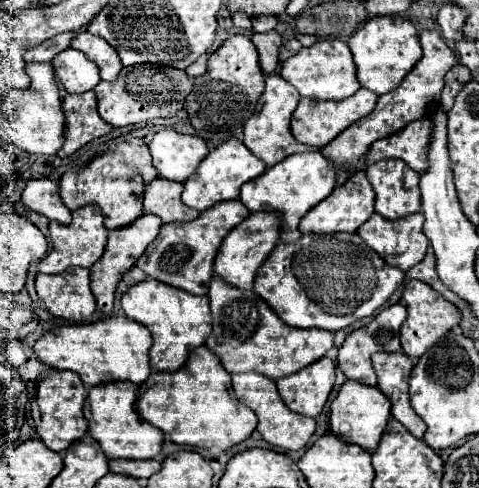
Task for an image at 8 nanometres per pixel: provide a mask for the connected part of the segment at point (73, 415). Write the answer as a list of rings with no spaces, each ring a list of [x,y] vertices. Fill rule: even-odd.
[[[45,369],[41,379],[37,381],[37,397],[31,403],[30,413],[37,435],[51,451],[63,453],[69,449],[71,443],[79,441],[87,433],[87,421],[83,417],[85,397],[87,397],[87,387],[83,385],[83,381],[79,381],[77,373]]]

